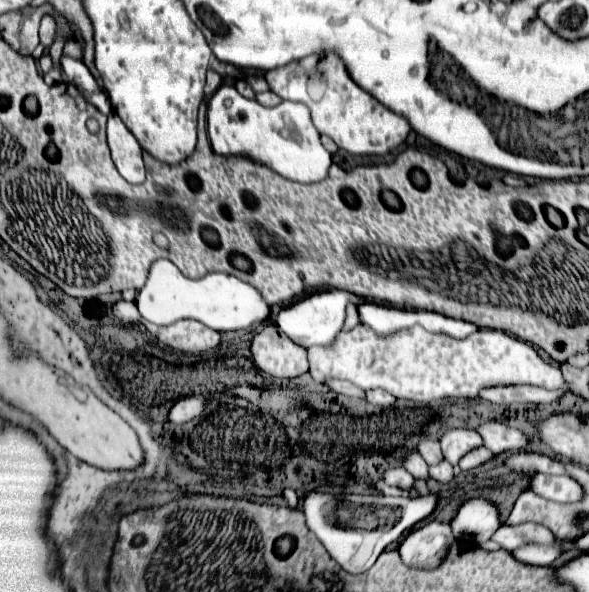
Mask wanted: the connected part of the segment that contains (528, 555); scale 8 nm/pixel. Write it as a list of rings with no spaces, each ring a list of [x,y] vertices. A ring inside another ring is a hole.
[[[523,544],[519,546],[513,556],[525,564],[533,564],[533,566],[551,566],[553,560],[557,560],[561,554],[565,552],[565,548],[555,546],[555,544]]]

